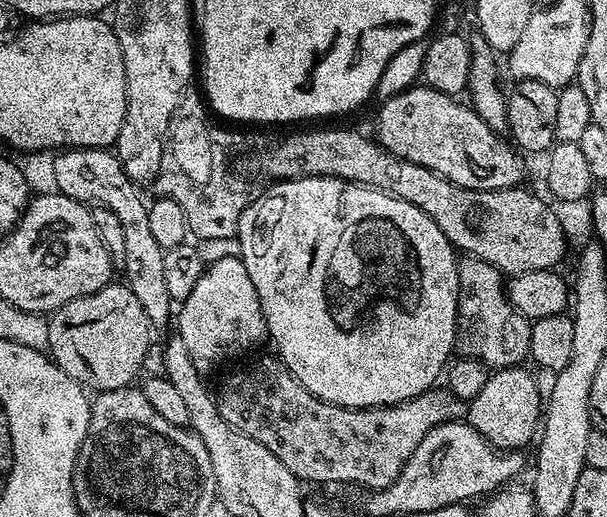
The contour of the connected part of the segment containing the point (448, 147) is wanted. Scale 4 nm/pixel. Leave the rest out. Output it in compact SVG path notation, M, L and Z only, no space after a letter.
M415 84L410 89L401 91L379 106L378 144L393 156L409 160L413 164L421 164L421 168L429 168L461 188L510 190L518 187L522 183L519 181L523 178L524 159L517 153L516 147L504 135L496 134L495 130L489 128L470 105L463 103L462 106L459 101L458 97L442 94L422 84Z

